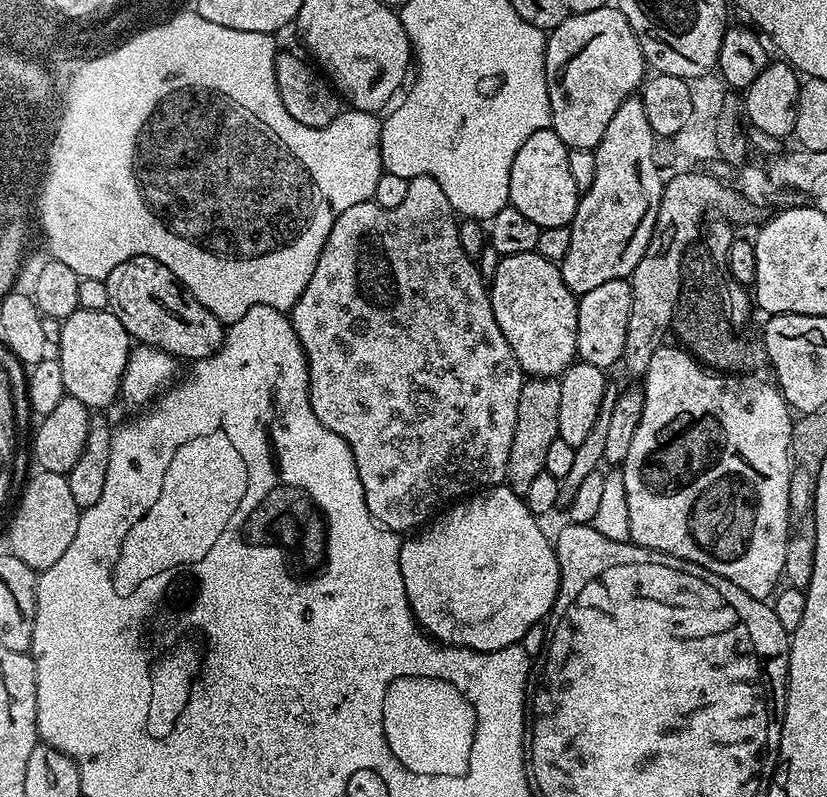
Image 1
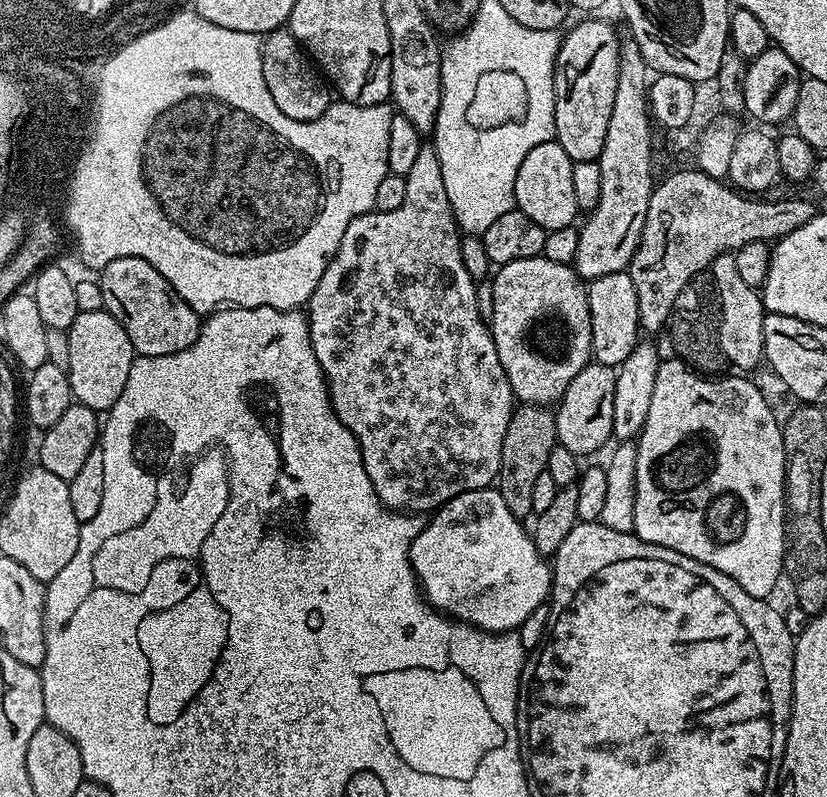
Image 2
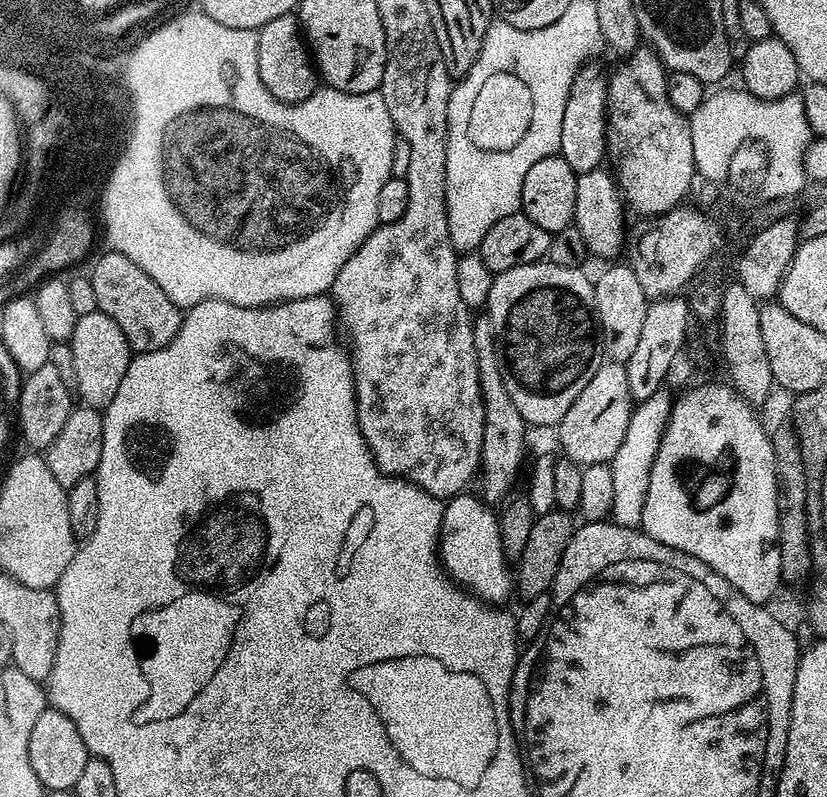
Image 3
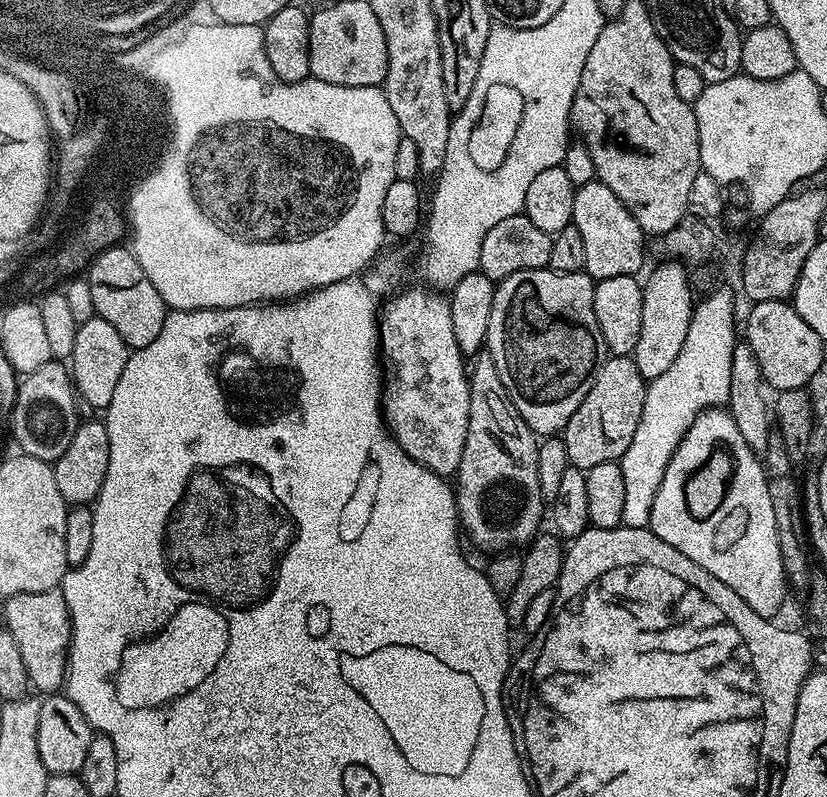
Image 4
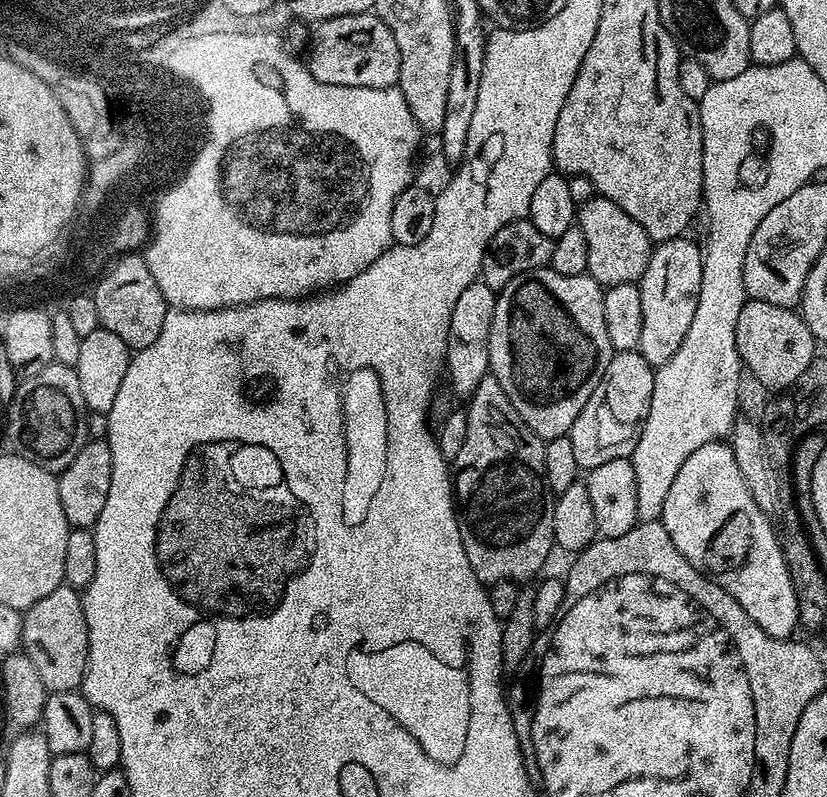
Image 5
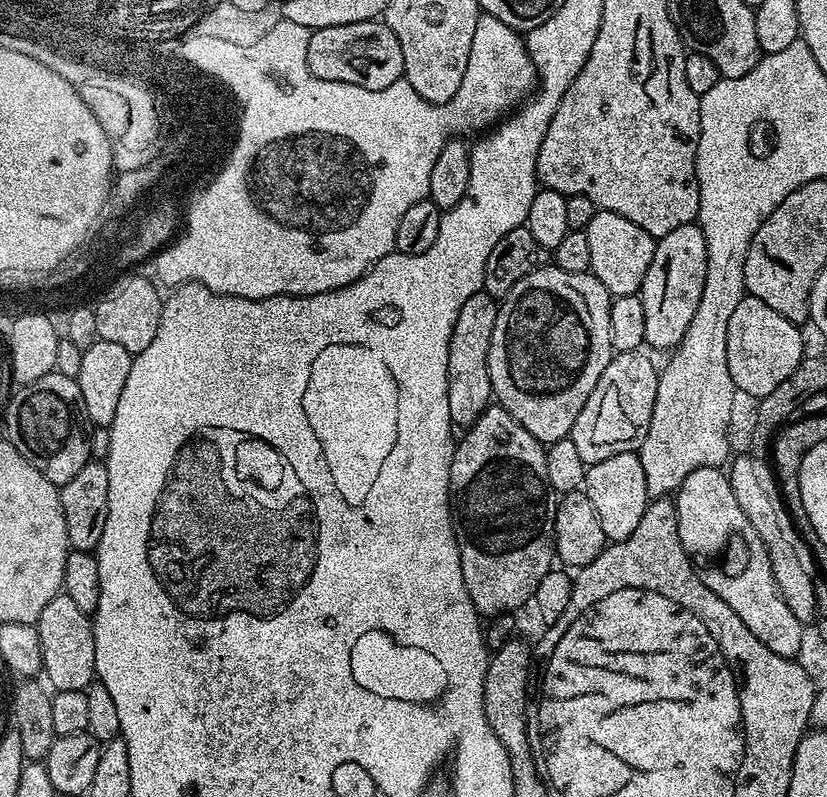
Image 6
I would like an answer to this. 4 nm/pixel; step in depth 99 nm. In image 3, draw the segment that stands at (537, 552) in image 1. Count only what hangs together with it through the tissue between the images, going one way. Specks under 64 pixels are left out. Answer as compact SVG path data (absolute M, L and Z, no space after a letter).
M468 495L451 497L445 503L438 549L440 563L444 565L445 572L473 596L500 606L514 592L514 572L503 550L500 522L497 513L492 513L488 509L491 507L479 495Z

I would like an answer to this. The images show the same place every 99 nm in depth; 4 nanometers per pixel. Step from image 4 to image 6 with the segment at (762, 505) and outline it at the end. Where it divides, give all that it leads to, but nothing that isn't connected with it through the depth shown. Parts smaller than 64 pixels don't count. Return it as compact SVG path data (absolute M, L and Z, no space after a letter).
M720 468L694 470L675 493L674 503L678 510L678 534L682 538L682 546L696 571L703 576L707 588L714 590L714 594L718 594L718 598L722 598L722 602L726 602L726 606L730 606L730 610L734 610L734 614L738 614L738 618L746 622L750 634L754 634L758 642L770 646L774 654L796 658L799 647L802 646L805 625L798 618L794 618L793 611L782 598L772 573L772 563L766 546L758 530L754 530L750 518L746 518L746 510L738 506L738 498L734 498L734 490L727 475Z

